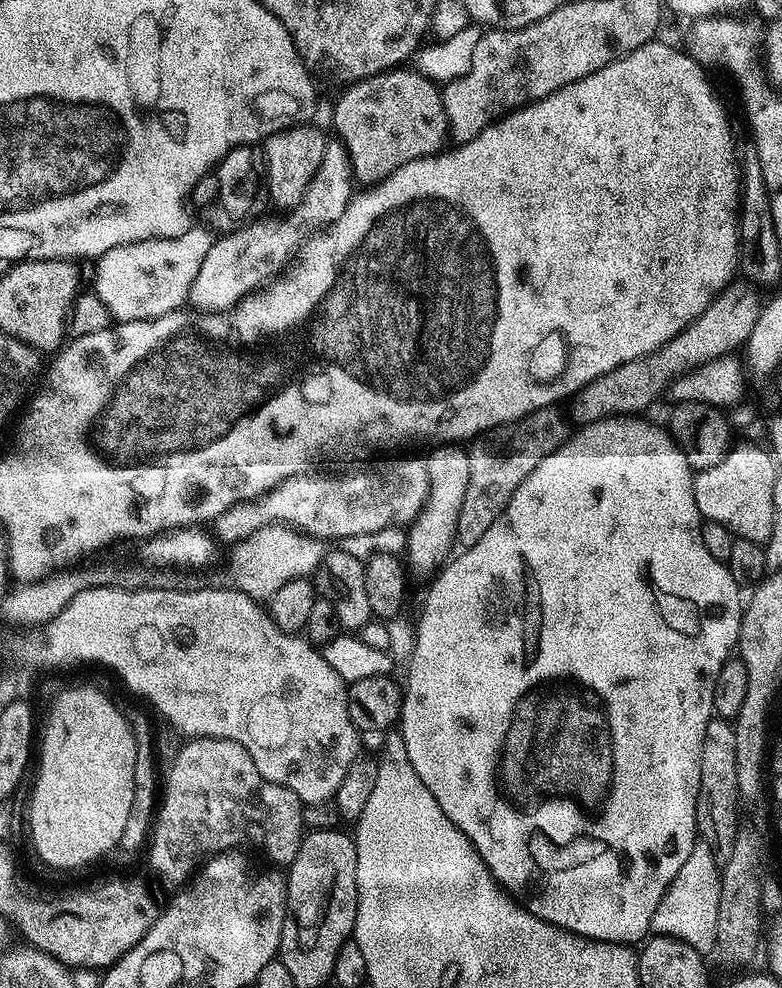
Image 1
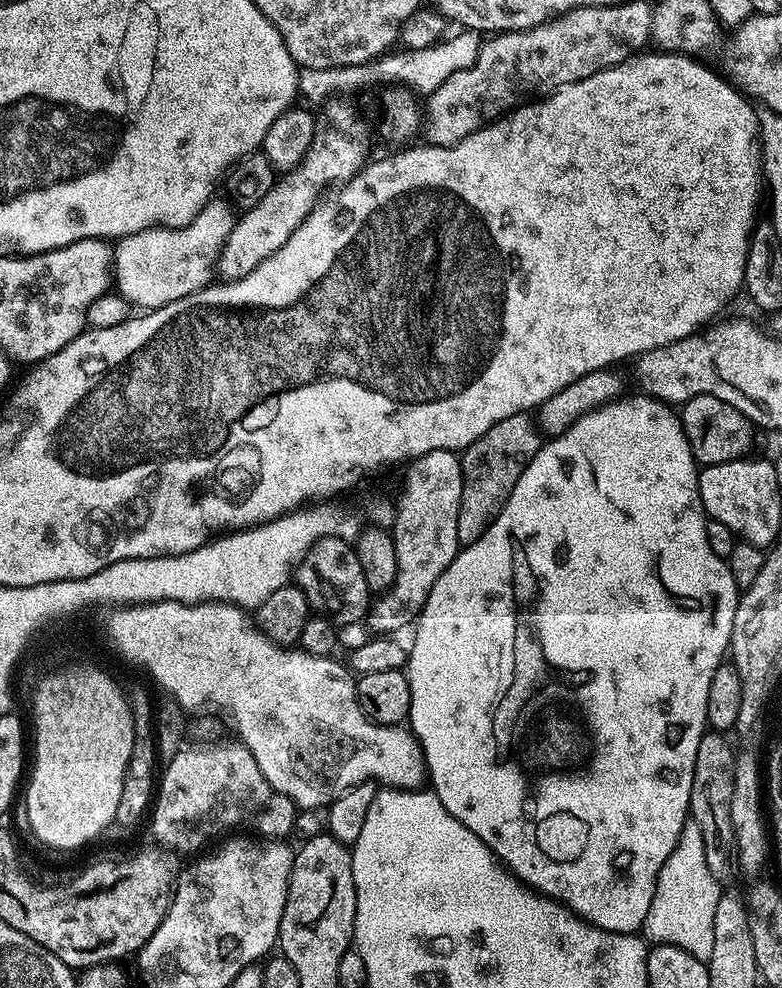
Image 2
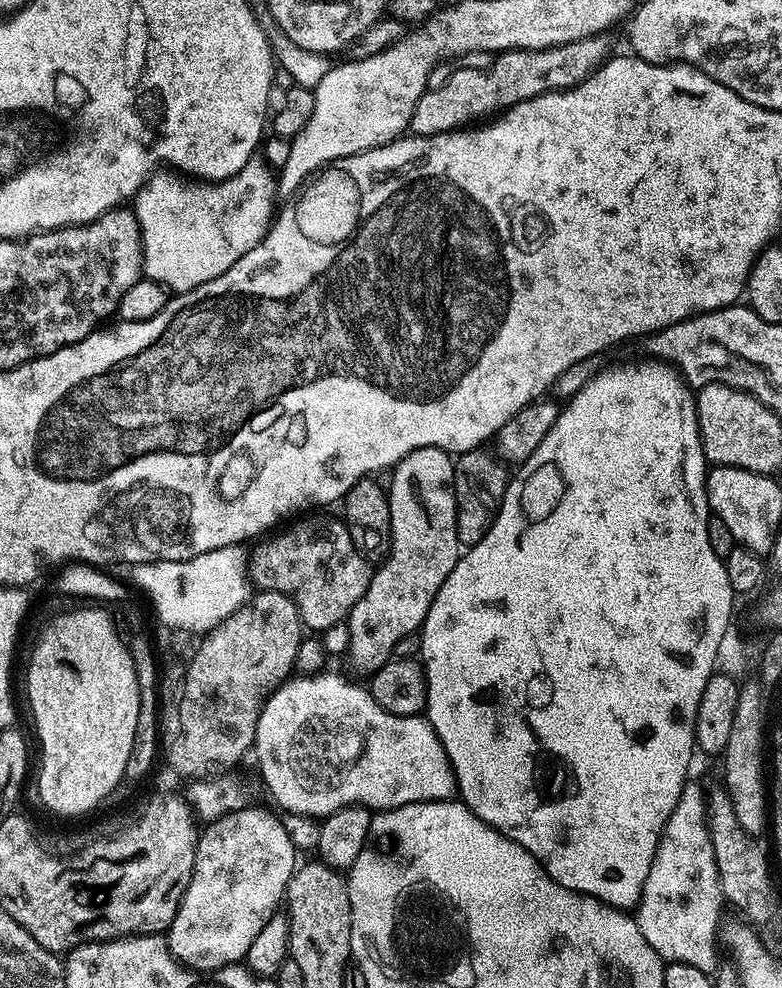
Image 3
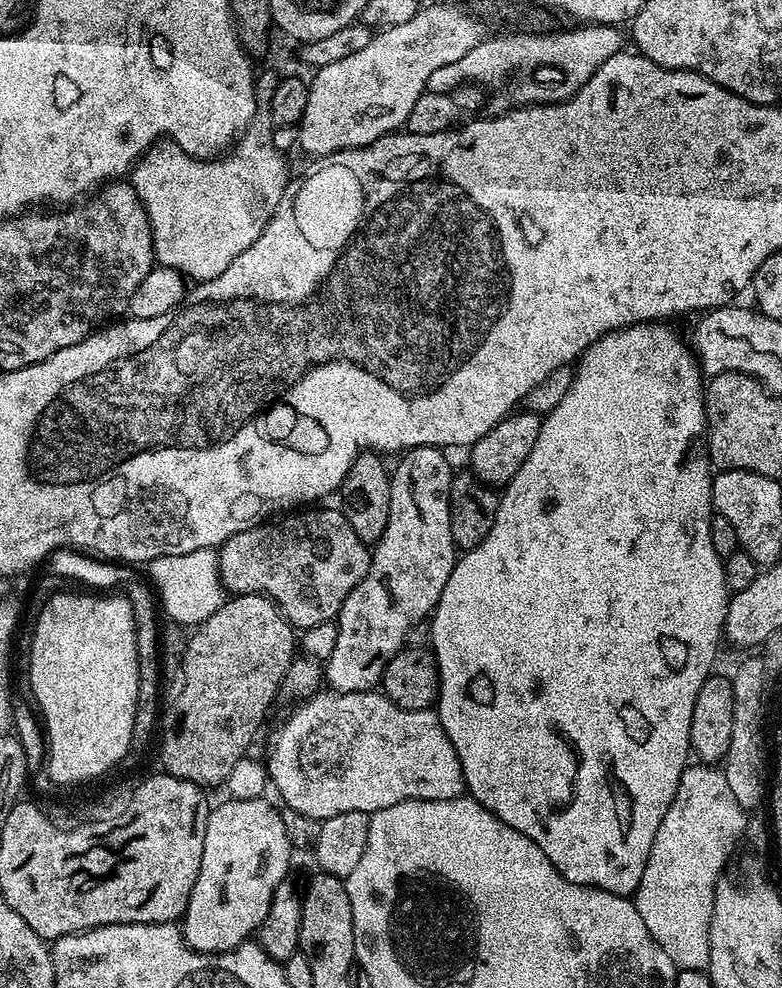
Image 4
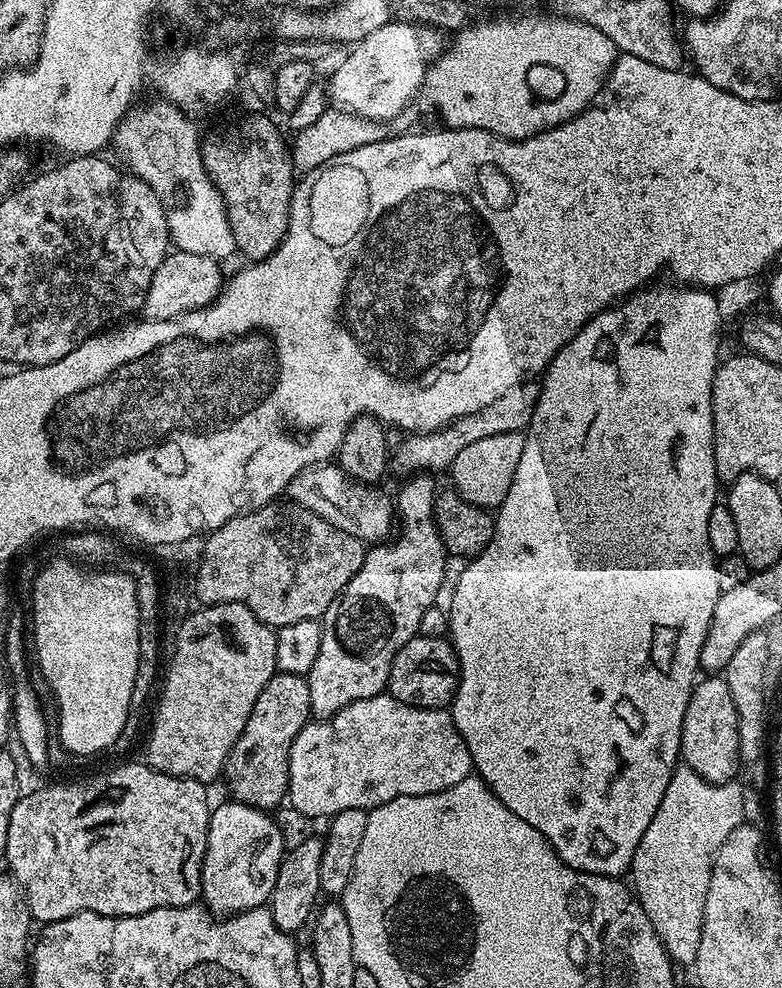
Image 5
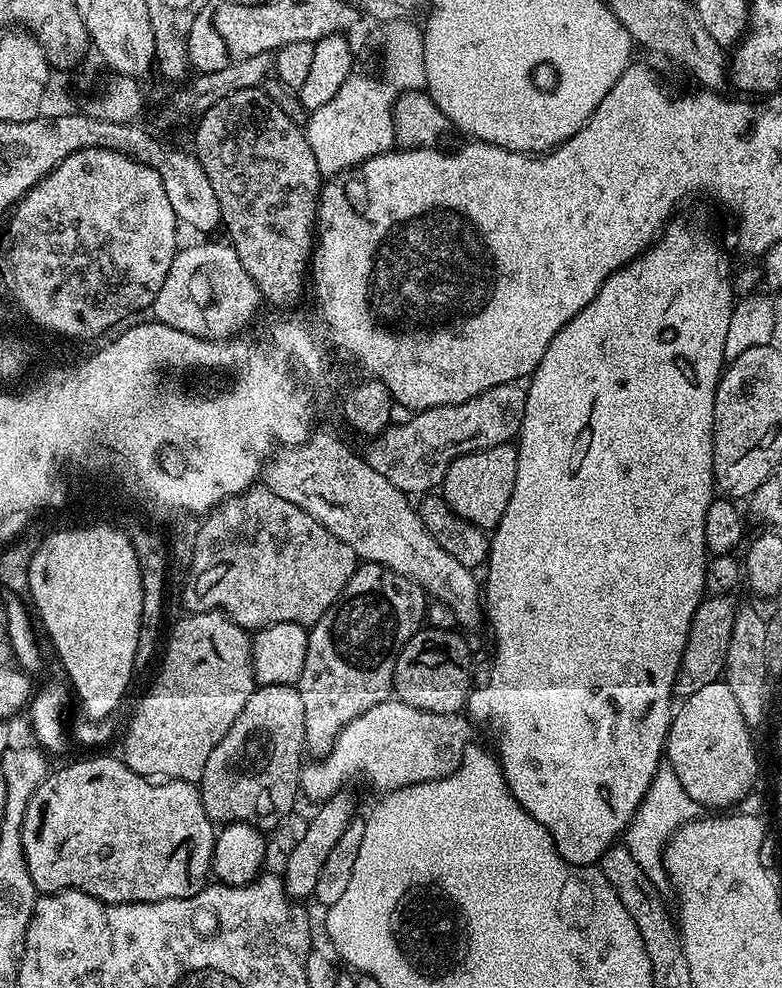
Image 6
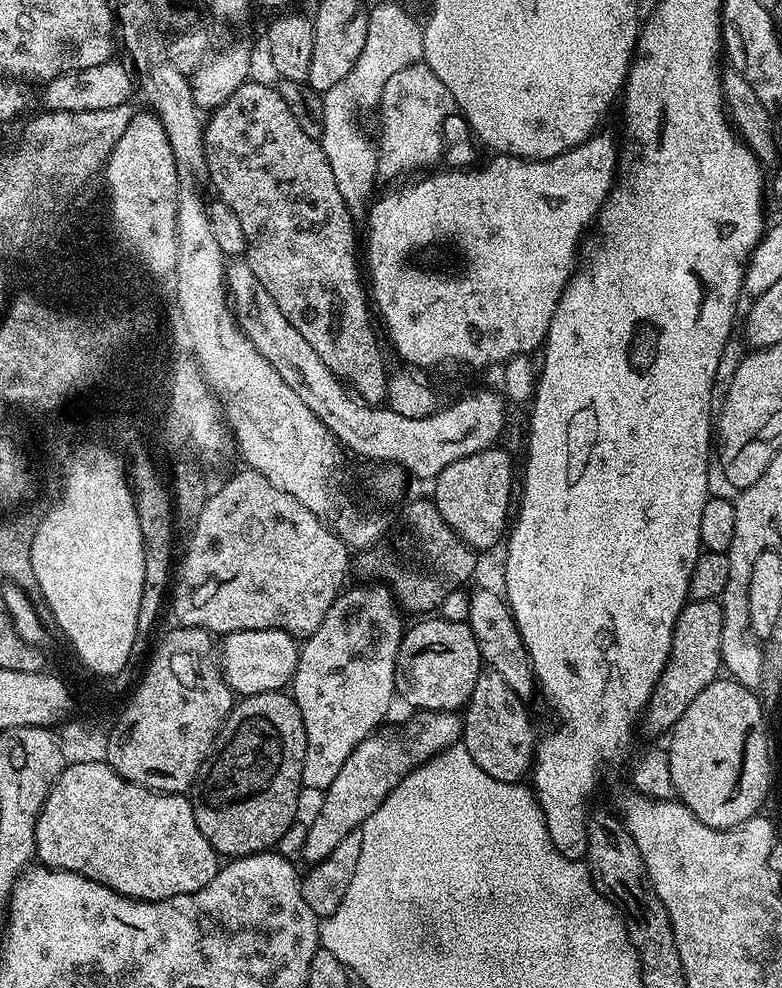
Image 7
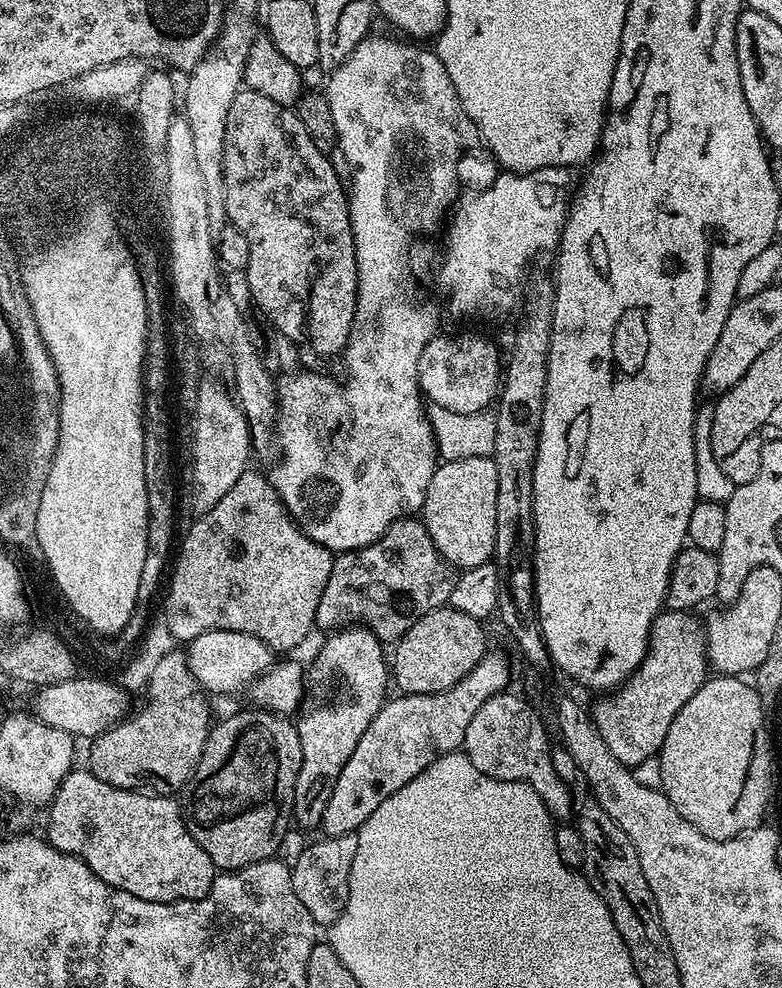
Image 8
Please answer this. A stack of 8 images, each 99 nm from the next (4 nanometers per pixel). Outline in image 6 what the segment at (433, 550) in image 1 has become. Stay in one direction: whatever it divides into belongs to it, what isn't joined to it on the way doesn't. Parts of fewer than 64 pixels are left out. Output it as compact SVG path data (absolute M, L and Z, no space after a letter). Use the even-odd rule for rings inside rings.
M361 563L357 567L355 574L350 578L350 582L342 590L342 594L330 606L330 610L326 610L326 614L322 614L322 618L317 624L311 625L308 632L308 645L306 646L306 660L302 669L302 674L298 687L302 694L302 714L306 714L306 730L304 731L305 749L313 757L319 758L325 756L334 746L334 742L338 738L338 734L342 734L342 730L350 723L354 722L354 718L358 718L358 714L366 714L366 710L370 710L370 706L378 706L381 702L389 699L393 695L392 691L392 675L394 674L394 666L398 654L406 646L406 642L415 633L419 632L426 620L426 593L419 584L415 584L410 578L406 578L402 574L398 574L394 570L390 570L381 564Z

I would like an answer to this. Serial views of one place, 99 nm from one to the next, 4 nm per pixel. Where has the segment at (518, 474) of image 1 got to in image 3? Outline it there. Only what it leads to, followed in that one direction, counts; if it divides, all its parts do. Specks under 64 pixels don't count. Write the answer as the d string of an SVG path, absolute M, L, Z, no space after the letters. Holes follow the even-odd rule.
M481 446L459 453L454 460L452 491L456 494L456 533L464 546L476 544L488 533L500 513L500 503L508 489L509 465L495 451L487 452L486 449Z

